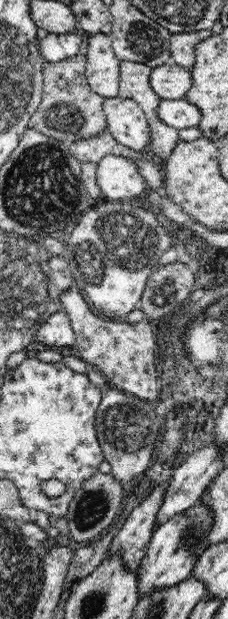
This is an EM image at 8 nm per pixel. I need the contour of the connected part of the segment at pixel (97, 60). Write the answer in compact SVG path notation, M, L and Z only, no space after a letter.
M103 33L89 36L88 53L86 54L86 79L90 88L99 96L106 99L119 97L120 60L116 57L112 47L112 40Z

